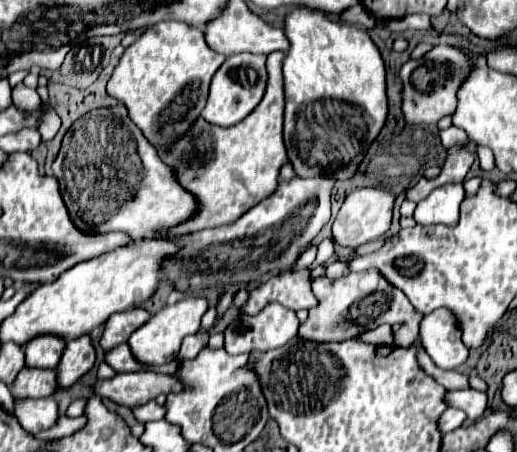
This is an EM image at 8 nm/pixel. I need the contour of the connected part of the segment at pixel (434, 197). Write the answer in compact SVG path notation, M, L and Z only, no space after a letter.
M445 184L435 188L415 208L417 224L445 224L455 228L459 224L459 206L465 196L463 184Z

